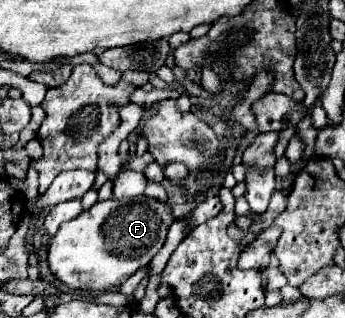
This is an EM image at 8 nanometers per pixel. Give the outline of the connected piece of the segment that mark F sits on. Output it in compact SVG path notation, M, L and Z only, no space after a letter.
M146 196L96 202L90 210L62 224L48 240L50 272L68 288L94 292L114 290L156 256L164 246L172 220L168 204Z

